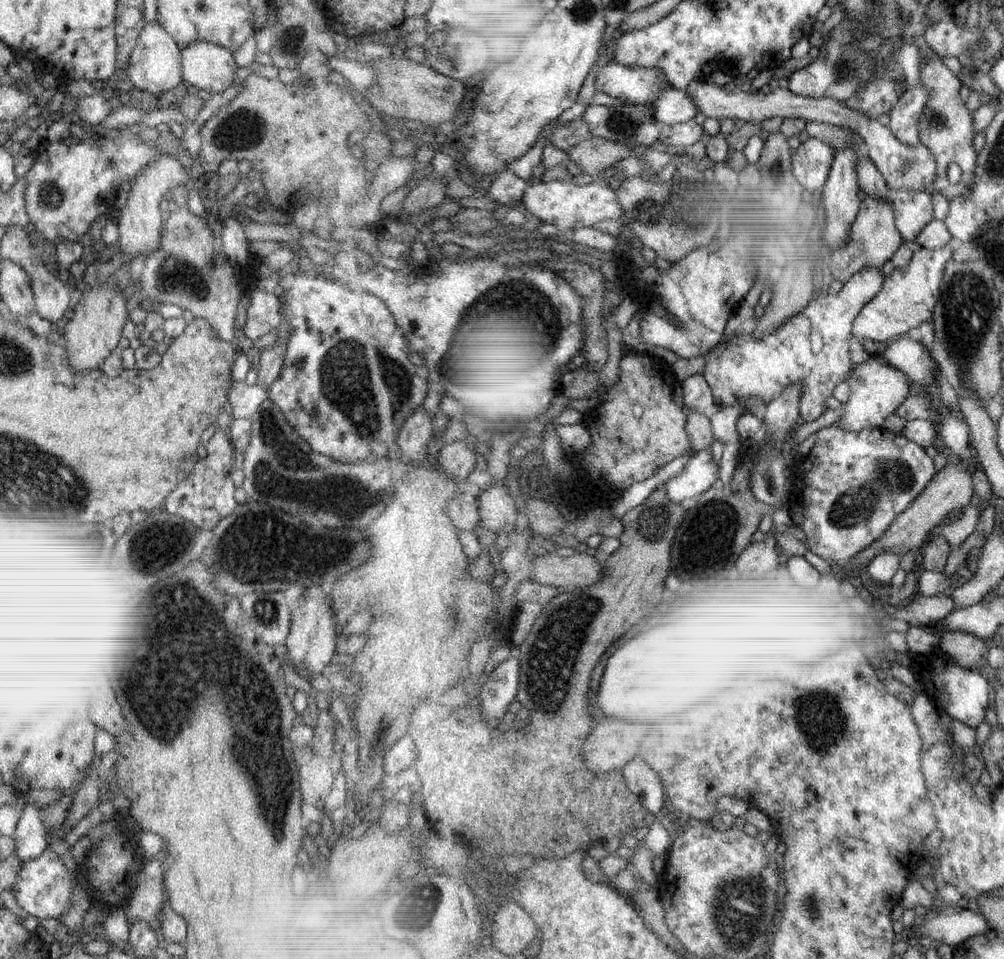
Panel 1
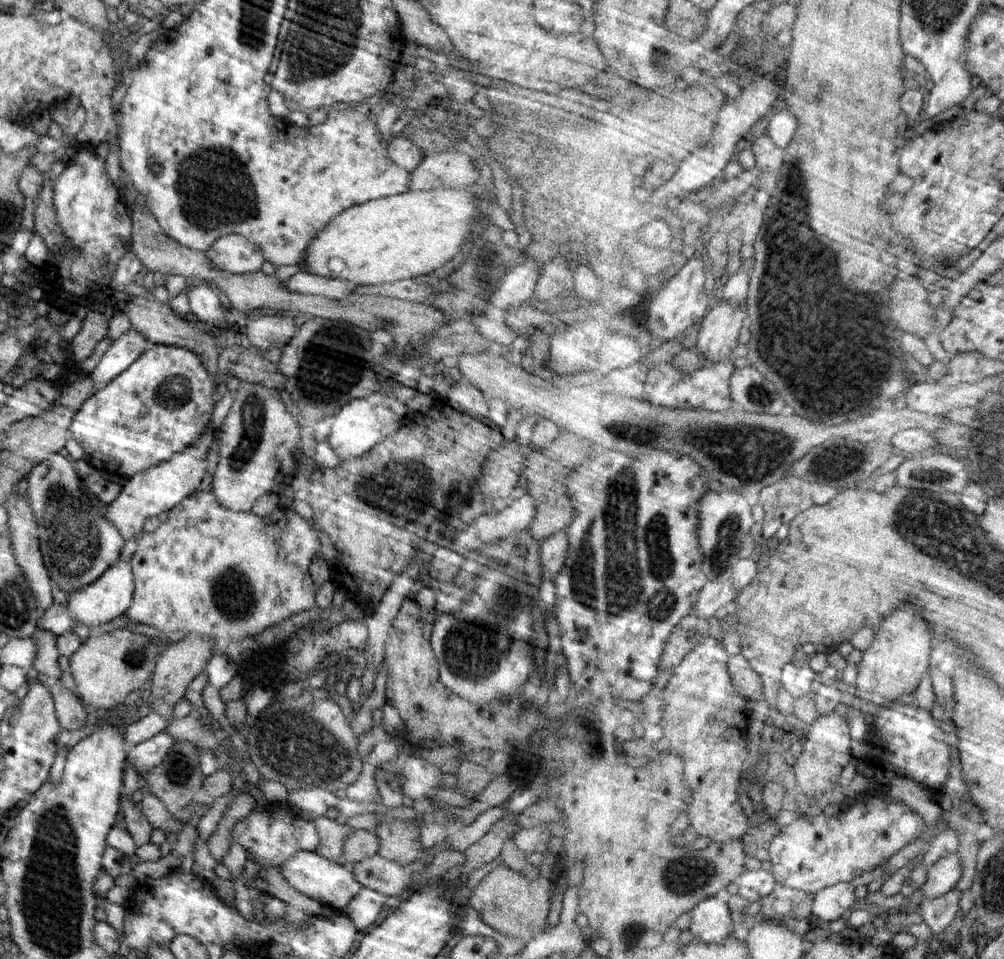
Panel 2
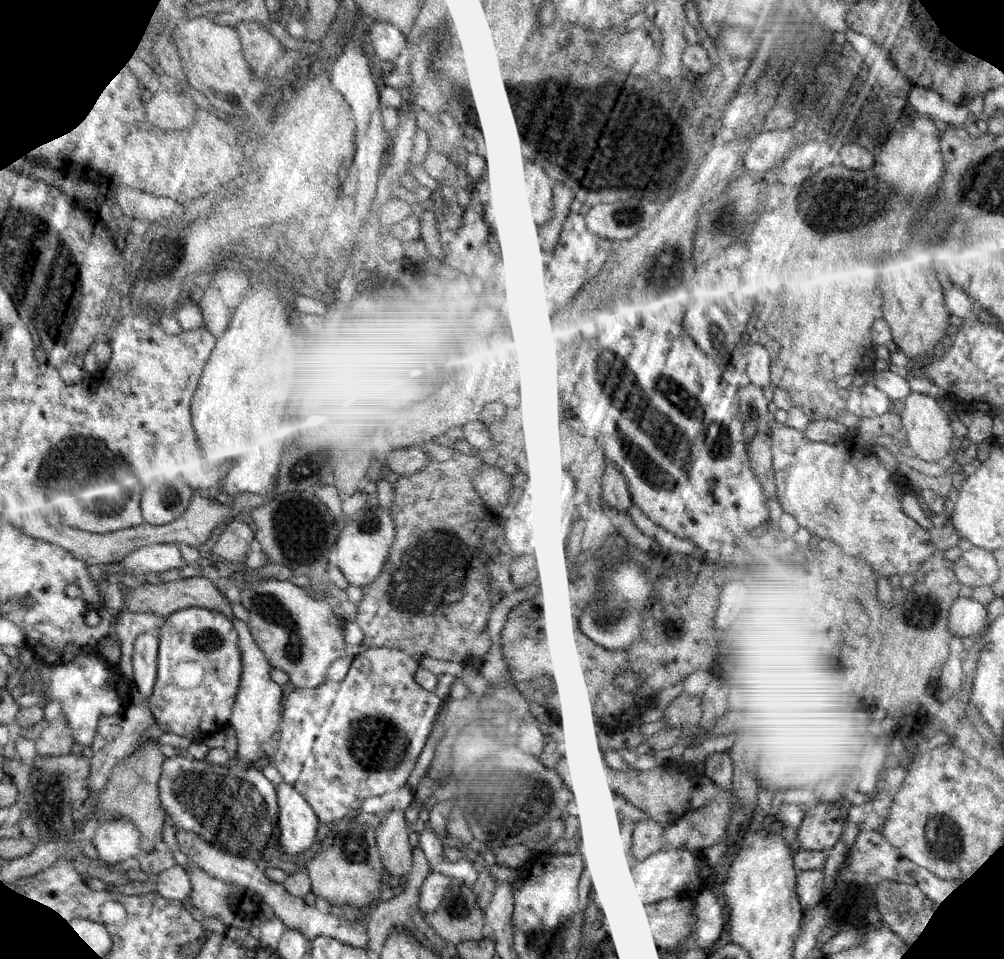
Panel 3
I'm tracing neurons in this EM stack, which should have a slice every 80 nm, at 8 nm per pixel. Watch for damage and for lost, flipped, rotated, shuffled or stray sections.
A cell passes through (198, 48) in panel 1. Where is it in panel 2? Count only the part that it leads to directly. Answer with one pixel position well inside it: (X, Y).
(711, 923)

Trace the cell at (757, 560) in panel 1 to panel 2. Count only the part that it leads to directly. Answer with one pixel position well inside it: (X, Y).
(265, 333)

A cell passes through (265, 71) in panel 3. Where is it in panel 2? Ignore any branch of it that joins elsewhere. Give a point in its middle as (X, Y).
(687, 22)

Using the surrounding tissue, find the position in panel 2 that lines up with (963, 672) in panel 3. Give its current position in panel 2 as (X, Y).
(660, 946)

